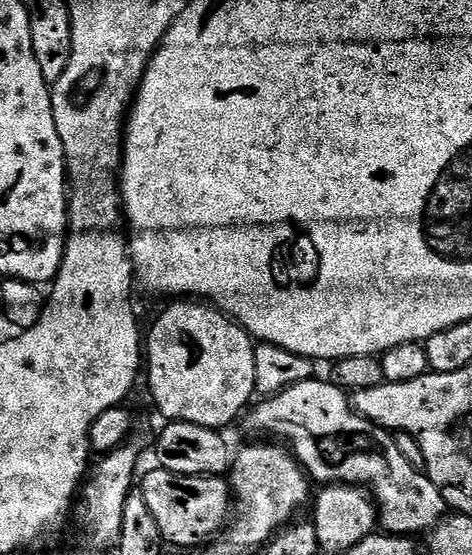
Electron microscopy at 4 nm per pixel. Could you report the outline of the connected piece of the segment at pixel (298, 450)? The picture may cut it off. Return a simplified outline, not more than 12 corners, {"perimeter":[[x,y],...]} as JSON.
{"perimeter":[[328,379],[243,416],[318,485],[364,486],[386,533],[446,519],[435,482],[394,433]]}

